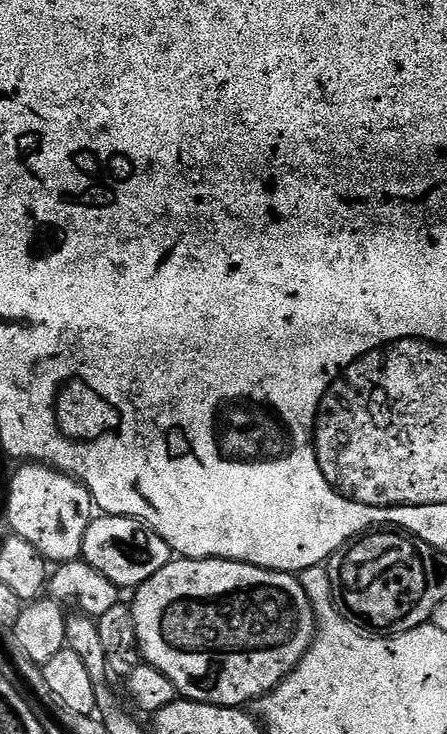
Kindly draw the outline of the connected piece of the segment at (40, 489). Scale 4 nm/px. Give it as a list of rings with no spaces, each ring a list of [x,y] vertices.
[[[24,462],[17,468],[20,469],[13,474],[12,481],[8,484],[8,524],[12,527],[9,528],[11,535],[26,538],[26,542],[41,552],[45,560],[57,565],[81,559],[86,530],[94,519],[92,495],[88,493],[87,486],[81,484],[75,476],[67,476],[65,472],[39,462]]]

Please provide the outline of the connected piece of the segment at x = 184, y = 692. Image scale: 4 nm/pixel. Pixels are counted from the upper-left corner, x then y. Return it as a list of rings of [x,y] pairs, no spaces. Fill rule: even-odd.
[[[174,558],[154,578],[135,589],[133,600],[130,600],[134,630],[138,634],[138,646],[143,663],[154,666],[174,682],[177,693],[183,699],[197,700],[203,704],[217,704],[223,708],[239,708],[251,705],[253,702],[274,691],[280,683],[290,675],[302,662],[306,650],[316,637],[316,615],[310,606],[310,598],[306,598],[306,590],[302,590],[299,579],[286,572],[271,572],[269,568],[259,568],[253,564],[243,564],[237,560],[185,560]]]

